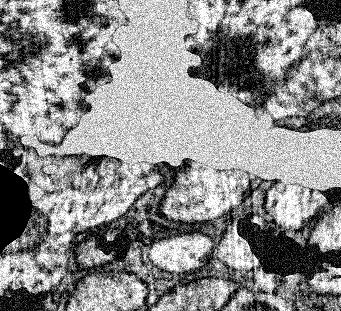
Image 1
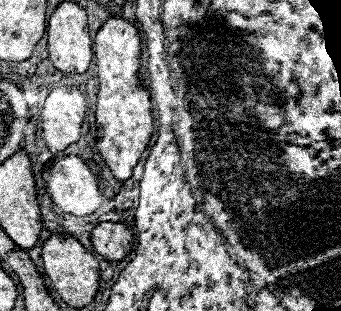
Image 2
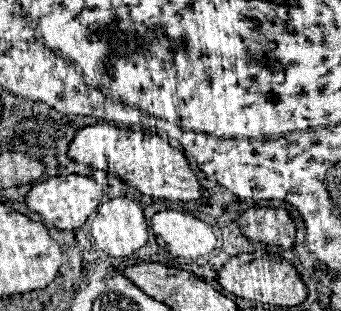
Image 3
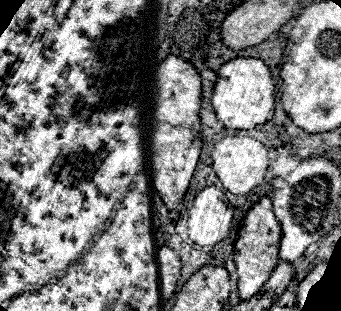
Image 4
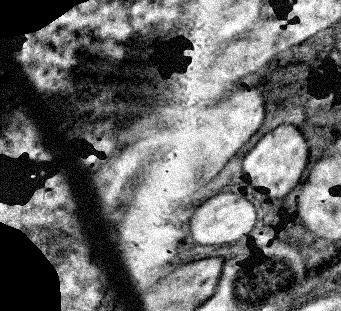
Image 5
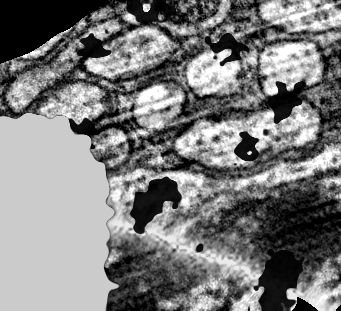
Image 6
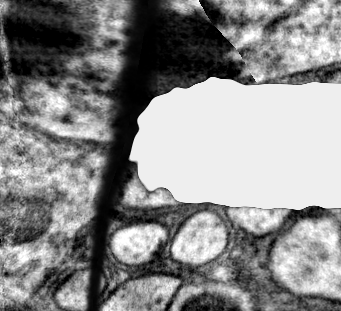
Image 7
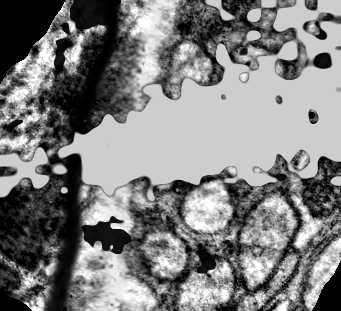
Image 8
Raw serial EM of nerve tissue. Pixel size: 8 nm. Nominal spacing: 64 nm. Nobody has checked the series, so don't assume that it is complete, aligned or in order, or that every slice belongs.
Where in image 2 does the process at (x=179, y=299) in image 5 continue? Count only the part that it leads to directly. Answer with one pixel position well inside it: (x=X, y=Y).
(x=10, y=195)

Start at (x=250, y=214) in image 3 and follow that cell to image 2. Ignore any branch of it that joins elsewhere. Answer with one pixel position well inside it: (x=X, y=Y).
(x=112, y=240)

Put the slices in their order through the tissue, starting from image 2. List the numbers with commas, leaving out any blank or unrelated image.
2, 6, 8, 5, 7, 4, 1, 3

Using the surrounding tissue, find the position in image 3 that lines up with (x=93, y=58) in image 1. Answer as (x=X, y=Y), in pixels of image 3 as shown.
(x=263, y=45)

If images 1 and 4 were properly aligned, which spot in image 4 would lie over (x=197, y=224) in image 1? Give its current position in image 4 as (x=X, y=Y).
(x=192, y=187)

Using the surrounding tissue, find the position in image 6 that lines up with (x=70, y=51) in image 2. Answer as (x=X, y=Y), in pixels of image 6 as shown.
(x=281, y=70)

